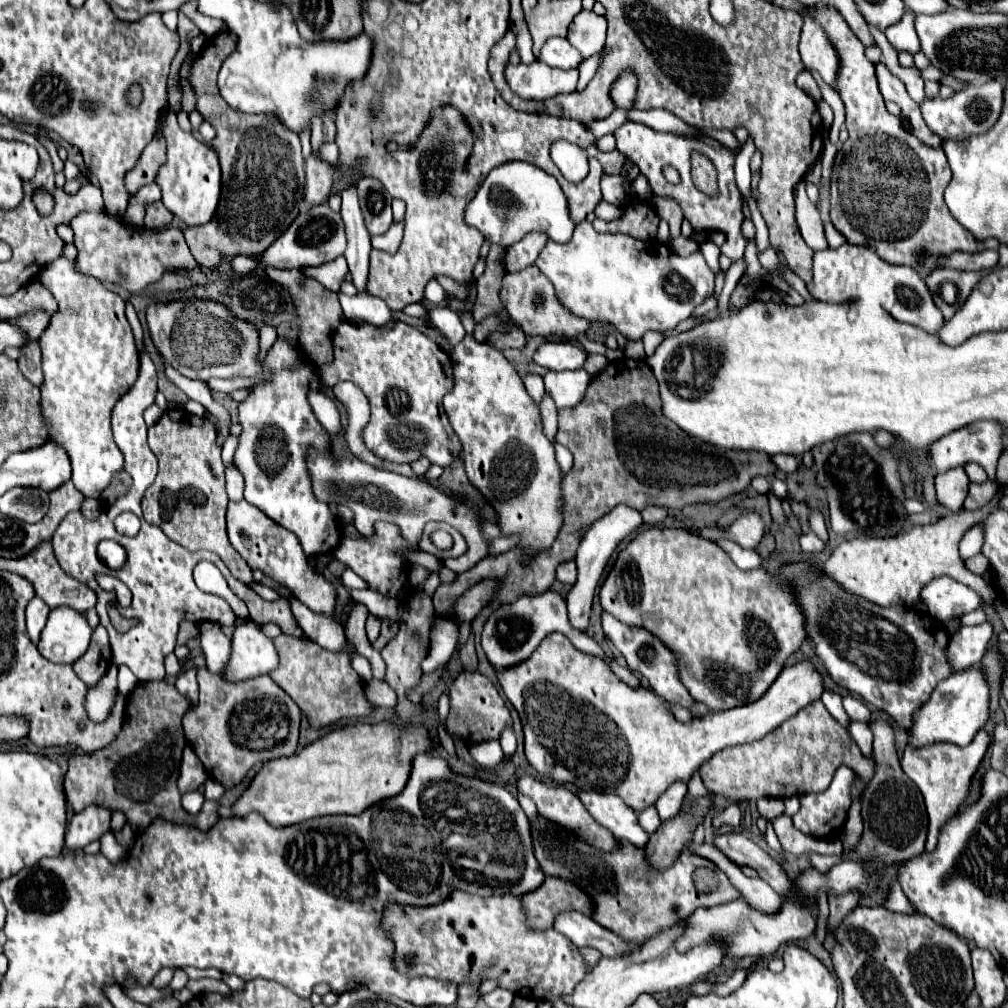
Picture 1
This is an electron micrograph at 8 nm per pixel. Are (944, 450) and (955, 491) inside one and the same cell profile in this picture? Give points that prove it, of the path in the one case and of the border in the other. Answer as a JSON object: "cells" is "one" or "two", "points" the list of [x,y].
{"cells":"two","points":[[936,474],[942,474],[948,472],[948,469],[963,466]]}

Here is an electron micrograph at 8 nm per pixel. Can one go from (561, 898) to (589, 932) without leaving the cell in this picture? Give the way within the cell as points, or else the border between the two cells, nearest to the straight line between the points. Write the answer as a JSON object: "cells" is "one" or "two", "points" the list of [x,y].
{"cells":"two","points":[[553,928],[553,918],[556,917],[558,913],[565,913],[567,910],[576,910],[580,913],[585,913],[586,915],[591,916]]}

